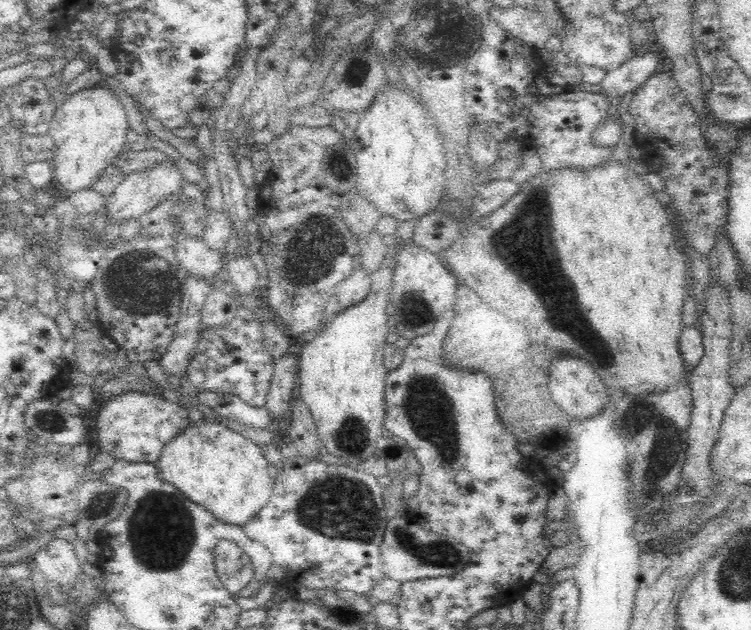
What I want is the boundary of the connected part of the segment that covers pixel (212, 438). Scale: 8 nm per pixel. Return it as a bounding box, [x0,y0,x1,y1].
[155,413,275,526]

